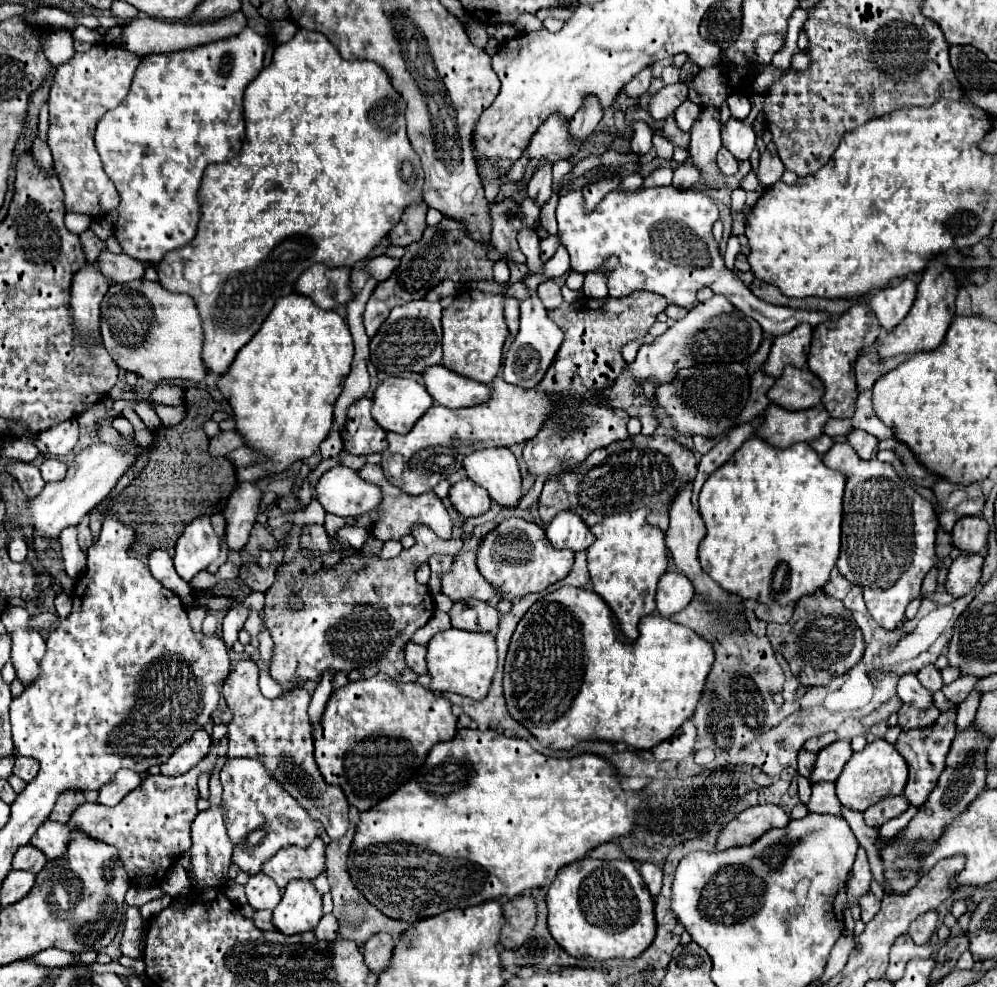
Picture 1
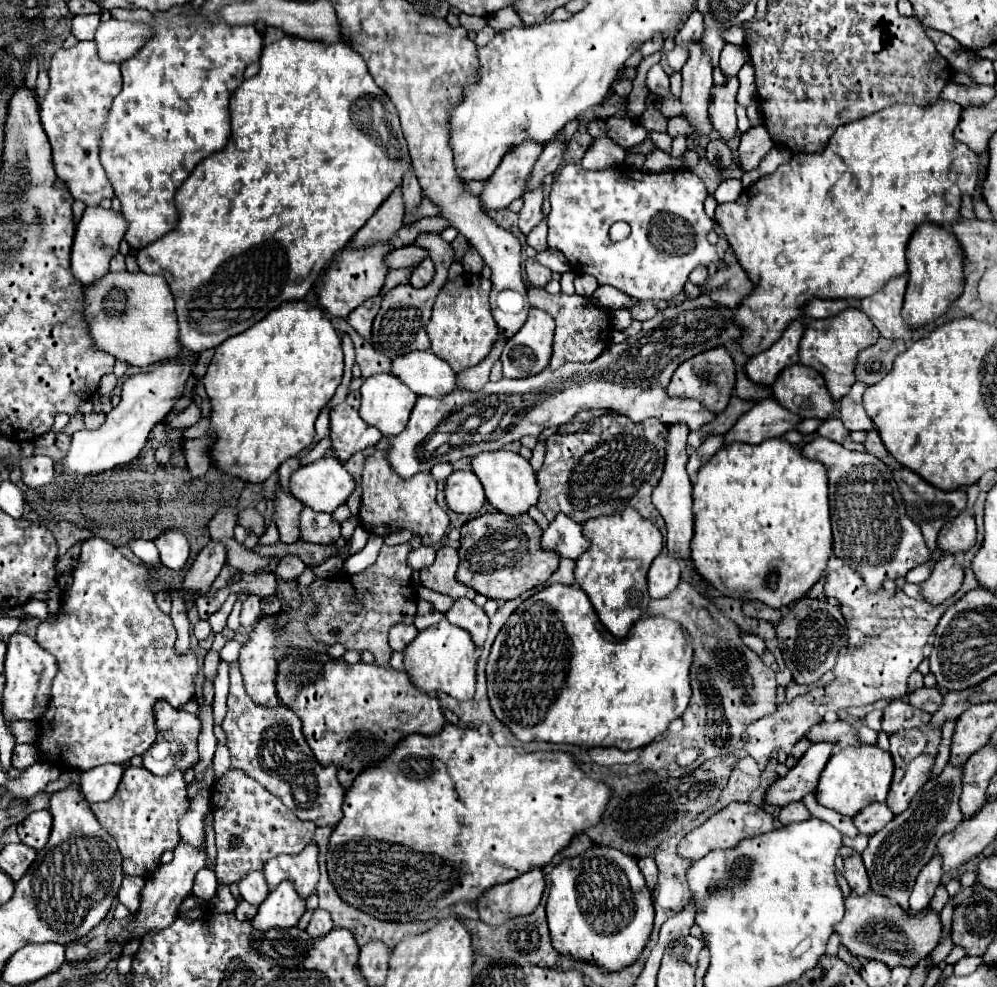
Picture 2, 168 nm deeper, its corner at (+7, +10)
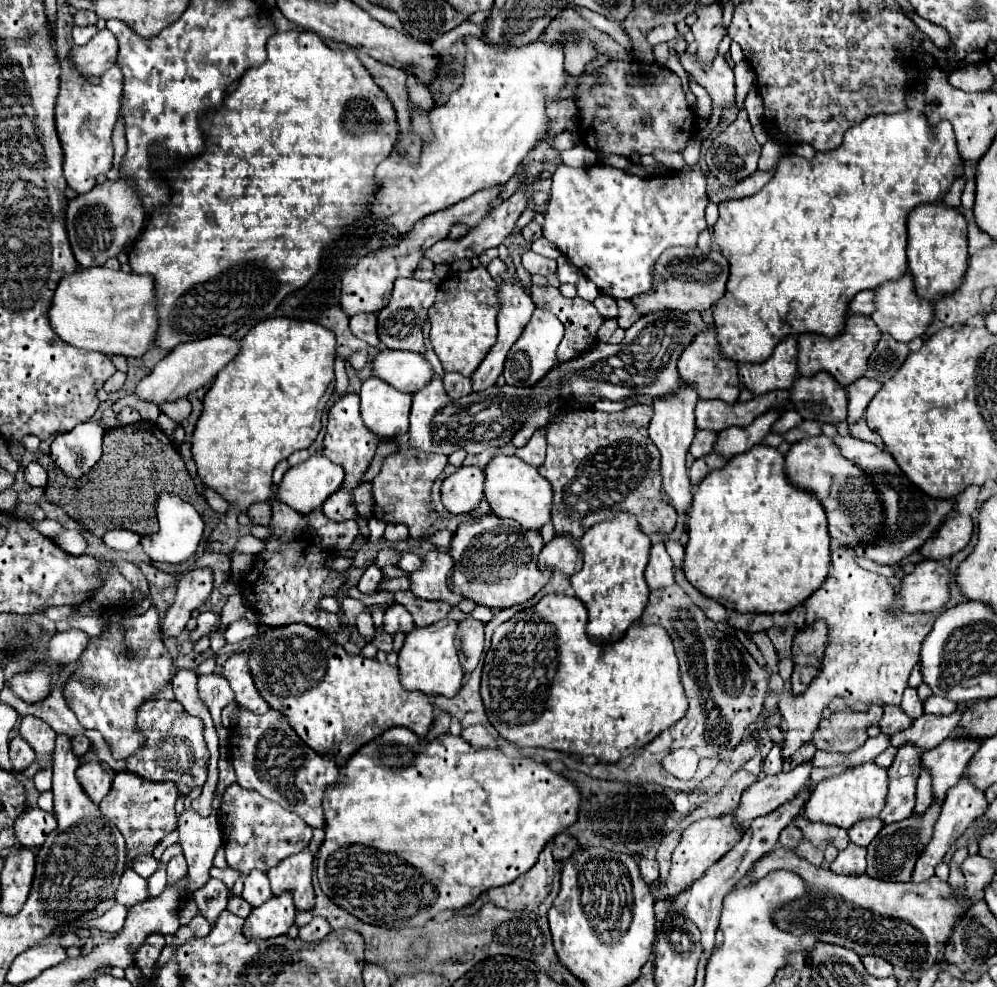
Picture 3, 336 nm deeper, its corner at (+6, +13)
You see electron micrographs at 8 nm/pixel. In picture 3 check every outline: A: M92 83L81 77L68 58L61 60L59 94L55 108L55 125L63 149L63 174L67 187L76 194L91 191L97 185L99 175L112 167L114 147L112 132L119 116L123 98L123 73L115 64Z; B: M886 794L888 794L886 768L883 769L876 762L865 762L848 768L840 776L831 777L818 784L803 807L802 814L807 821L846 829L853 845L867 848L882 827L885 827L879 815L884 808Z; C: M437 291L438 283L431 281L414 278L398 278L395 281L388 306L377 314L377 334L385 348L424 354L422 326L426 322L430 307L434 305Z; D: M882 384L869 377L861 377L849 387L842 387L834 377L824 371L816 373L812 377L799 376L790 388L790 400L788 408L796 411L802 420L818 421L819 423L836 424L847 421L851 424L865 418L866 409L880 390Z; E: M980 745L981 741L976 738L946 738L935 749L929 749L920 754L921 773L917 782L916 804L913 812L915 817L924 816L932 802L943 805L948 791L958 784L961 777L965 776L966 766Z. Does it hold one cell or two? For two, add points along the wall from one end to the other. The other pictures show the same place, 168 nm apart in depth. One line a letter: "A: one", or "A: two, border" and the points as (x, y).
A: one
B: two, border (878, 818), (858, 820), (847, 830)
C: one
D: two, border (846, 388), (847, 404), (847, 420)
E: two, border (921, 770), (925, 769), (931, 778), (930, 785), (933, 801)

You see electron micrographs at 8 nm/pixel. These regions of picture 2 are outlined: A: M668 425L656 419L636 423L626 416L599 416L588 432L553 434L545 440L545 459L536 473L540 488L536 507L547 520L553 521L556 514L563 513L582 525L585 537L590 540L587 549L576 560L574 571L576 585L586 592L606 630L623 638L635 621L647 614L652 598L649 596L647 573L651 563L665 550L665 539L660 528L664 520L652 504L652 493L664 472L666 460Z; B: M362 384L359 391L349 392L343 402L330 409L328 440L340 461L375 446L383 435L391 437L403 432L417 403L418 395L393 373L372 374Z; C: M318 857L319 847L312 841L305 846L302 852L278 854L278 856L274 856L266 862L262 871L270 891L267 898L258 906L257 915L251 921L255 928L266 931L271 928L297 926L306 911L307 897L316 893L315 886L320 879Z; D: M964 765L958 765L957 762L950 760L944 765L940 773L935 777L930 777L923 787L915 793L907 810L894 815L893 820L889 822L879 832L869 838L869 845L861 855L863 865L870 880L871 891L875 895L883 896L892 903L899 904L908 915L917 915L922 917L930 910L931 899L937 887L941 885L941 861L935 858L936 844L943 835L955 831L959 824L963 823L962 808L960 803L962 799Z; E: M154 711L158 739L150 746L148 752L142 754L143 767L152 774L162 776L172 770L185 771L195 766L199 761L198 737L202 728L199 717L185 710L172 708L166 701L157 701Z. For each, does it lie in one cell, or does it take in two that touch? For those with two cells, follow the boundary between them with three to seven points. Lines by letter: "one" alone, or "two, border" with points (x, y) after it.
A: two, border (581, 524), (596, 515), (618, 513), (629, 506), (637, 509), (659, 528)
B: two, border (359, 391), (358, 413), (369, 424), (384, 434)
C: two, border (270, 891), (281, 881), (287, 880), (305, 899)
D: two, border (934, 858), (918, 872), (908, 898), (908, 905), (915, 912), (929, 908)
E: one

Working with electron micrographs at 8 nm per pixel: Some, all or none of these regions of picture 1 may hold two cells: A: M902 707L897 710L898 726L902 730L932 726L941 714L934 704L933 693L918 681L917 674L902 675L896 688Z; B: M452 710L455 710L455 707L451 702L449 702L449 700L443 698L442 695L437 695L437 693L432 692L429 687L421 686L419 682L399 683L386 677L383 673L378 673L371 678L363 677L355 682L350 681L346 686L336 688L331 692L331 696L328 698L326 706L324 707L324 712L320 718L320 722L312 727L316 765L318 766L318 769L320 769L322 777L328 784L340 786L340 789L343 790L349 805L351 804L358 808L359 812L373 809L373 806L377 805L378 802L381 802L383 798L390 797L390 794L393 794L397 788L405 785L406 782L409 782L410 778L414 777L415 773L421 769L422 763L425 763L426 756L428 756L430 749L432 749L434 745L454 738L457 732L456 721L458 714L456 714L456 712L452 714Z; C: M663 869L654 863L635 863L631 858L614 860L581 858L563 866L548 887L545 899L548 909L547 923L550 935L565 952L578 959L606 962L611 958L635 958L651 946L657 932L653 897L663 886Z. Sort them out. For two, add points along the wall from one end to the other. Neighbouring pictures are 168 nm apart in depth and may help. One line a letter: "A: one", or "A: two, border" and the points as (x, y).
A: two, border (903, 703), (919, 708), (933, 704)
B: one
C: two, border (638, 864), (638, 872), (646, 884), (646, 889), (653, 896)

